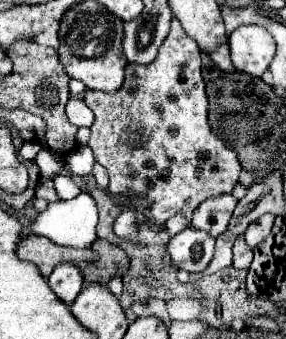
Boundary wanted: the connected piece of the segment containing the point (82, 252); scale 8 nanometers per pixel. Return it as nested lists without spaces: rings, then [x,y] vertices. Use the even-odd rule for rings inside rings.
[[[32,235],[32,237],[26,237],[20,241],[18,257],[22,261],[34,263],[40,269],[42,277],[50,277],[52,269],[60,263],[66,263],[66,261],[92,263],[98,259],[98,255],[92,249],[72,249],[72,247],[54,245],[50,239],[38,237],[38,235]]]

